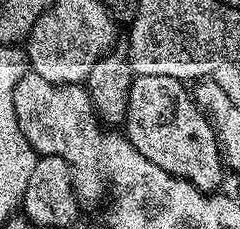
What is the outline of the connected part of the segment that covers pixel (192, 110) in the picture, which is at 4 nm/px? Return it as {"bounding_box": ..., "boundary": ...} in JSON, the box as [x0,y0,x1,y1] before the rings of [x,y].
{"bounding_box":[124,75,224,193],"boundary":[[[135,75],[128,93],[128,109],[124,116],[124,134],[148,161],[160,165],[168,173],[187,179],[196,189],[207,193],[219,190],[224,172],[222,148],[214,133],[214,124],[197,103],[187,84],[176,77]]]}

